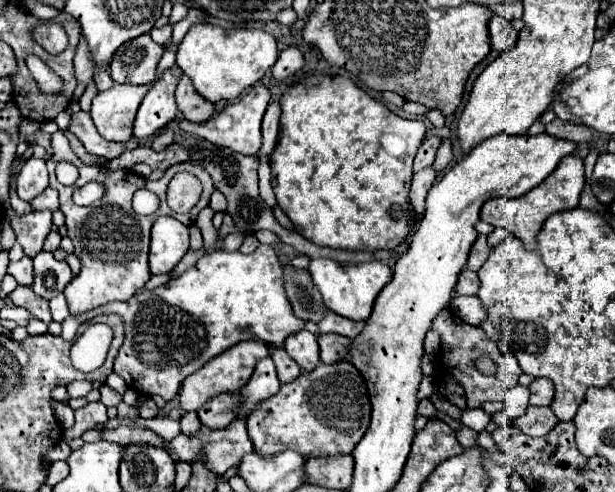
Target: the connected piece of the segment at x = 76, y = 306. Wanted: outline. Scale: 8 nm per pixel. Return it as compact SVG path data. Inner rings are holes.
M57 131L57 133L51 135L51 147L53 147L53 155L47 161L49 181L51 181L49 185L59 191L59 209L65 215L67 235L69 235L69 239L75 245L75 255L81 259L81 271L79 271L79 275L73 277L73 281L63 291L71 315L77 317L77 315L87 313L87 311L91 311L91 309L95 309L95 307L99 307L103 303L131 299L151 279L151 271L149 271L149 265L147 265L149 231L151 231L151 225L153 225L153 221L157 217L161 217L161 215L177 215L177 213L173 213L169 209L167 199L165 199L167 183L171 181L171 177L175 173L179 173L179 171L197 173L199 181L203 183L201 201L191 209L191 213L177 215L177 219L181 223L185 223L185 225L193 225L195 223L199 211L209 205L209 199L211 199L211 193L213 193L215 187L211 183L209 173L203 167L195 167L191 163L181 163L181 165L169 167L159 181L147 181L147 179L143 179L143 177L139 177L139 175L135 175L131 171L109 171L107 167L99 167L99 165L85 165L71 151L69 141L63 135L63 131ZM59 161L69 161L69 163L73 163L79 169L79 179L71 187L61 185L57 181L57 177L55 177L55 165ZM91 181L99 181L105 187L105 195L97 203L93 203L93 205L87 205L87 207L75 205L73 199L71 199L73 189L77 189L77 187L81 187L85 183L91 183ZM137 189L149 189L149 191L153 191L153 193L159 195L159 201L161 203L159 203L159 209L155 213L151 213L151 215L137 215L133 211L131 199L133 199L133 193Z

